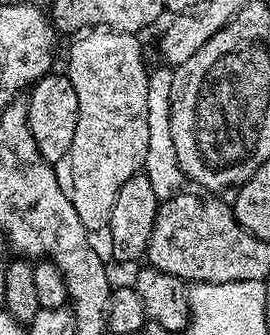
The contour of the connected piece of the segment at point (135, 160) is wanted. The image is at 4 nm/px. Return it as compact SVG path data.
M91 30L72 39L75 41L67 56L65 74L73 82L73 90L77 90L79 117L77 134L73 134L73 146L69 148L69 154L54 165L54 170L57 182L61 182L61 190L65 190L65 198L73 202L77 218L81 218L91 234L102 233L108 227L118 191L142 169L146 148L149 146L149 70L143 61L143 48L139 45L139 39L138 35L130 32Z

